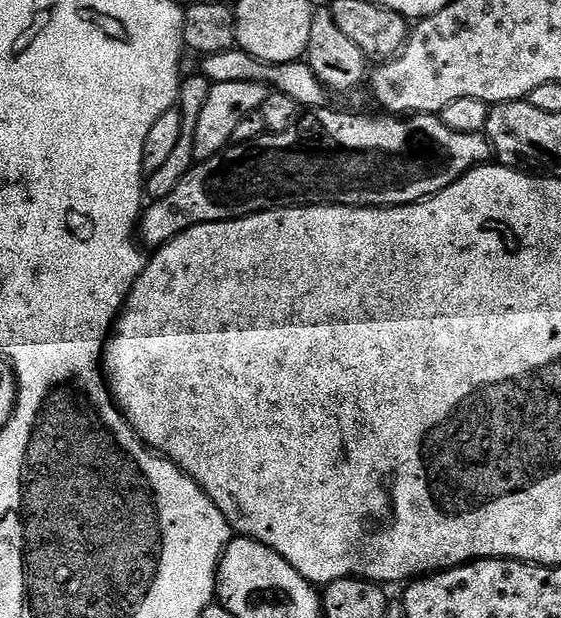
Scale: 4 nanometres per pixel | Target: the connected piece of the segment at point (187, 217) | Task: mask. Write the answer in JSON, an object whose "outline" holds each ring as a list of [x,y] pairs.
{"outline":[[[309,109],[301,113],[299,120],[286,128],[286,132],[265,132],[246,144],[229,145],[219,154],[210,156],[210,160],[196,162],[170,196],[149,201],[143,207],[138,219],[139,245],[145,251],[155,252],[182,232],[204,222],[232,222],[235,218],[263,214],[266,210],[286,210],[289,206],[411,206],[433,198],[438,192],[450,188],[450,184],[463,174],[491,163],[494,158],[492,146],[483,133],[454,132],[452,128],[446,128],[435,114],[363,118],[360,114],[343,114],[340,110],[328,109]]]}

